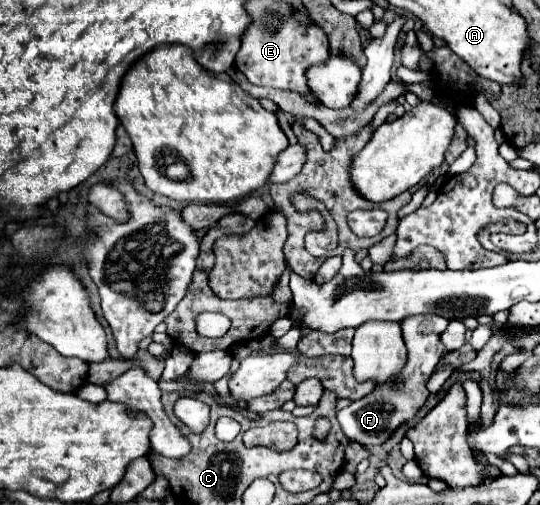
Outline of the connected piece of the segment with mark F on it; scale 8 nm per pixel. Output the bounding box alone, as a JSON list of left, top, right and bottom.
[337,314,449,446]

